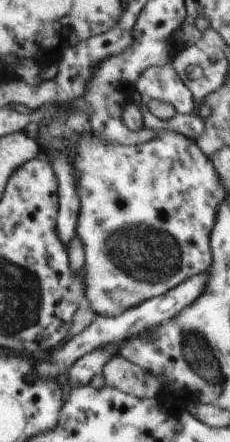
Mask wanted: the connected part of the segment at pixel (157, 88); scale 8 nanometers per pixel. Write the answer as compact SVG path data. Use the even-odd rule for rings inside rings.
M183 44L177 47L180 51L170 55L170 62L167 65L151 66L140 75L136 89L146 104L152 99L160 99L172 103L178 113L193 115L198 110L194 93L183 83L172 64L172 61L185 49Z

